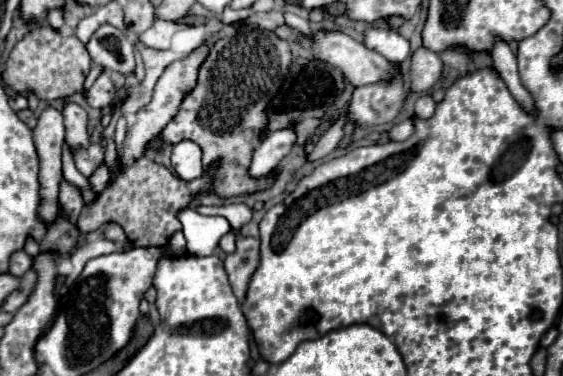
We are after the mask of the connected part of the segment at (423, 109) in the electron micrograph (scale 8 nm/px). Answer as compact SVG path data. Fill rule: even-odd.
M421 96L415 102L415 116L417 118L431 118L435 112L435 102L431 96Z

